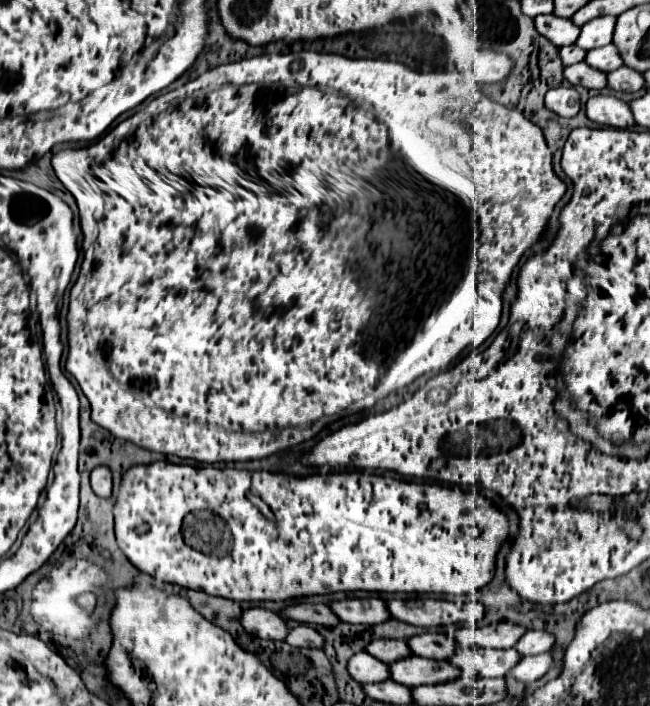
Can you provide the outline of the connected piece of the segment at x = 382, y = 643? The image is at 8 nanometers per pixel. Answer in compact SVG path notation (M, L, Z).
M376 640L366 648L366 652L388 664L412 656L412 650L406 640Z

